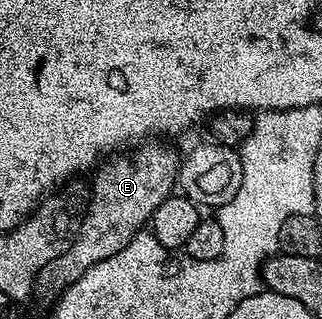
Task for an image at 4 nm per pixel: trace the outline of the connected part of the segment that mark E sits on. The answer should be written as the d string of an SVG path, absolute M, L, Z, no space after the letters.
M147 140L131 149L119 153L97 167L94 191L90 194L90 207L81 215L74 243L70 245L52 264L44 264L36 279L36 290L40 295L61 295L88 268L116 256L149 223L150 218L160 208L164 199L175 193L180 169L180 154L162 140Z

